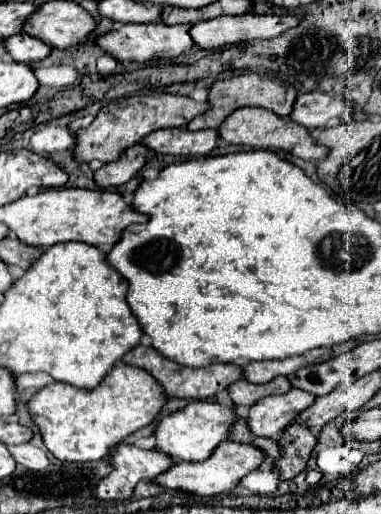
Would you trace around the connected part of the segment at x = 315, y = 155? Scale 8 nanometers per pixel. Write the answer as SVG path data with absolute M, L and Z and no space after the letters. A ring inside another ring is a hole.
M246 106L244 110L238 108L234 110L224 124L218 128L220 138L224 138L230 144L242 144L242 146L252 146L252 148L266 148L266 150L284 150L290 152L298 158L304 160L314 160L314 162L322 162L328 156L328 148L320 146L312 136L308 128L302 128L300 124L294 124L294 120L276 116L274 112L266 110L266 108L250 108Z

